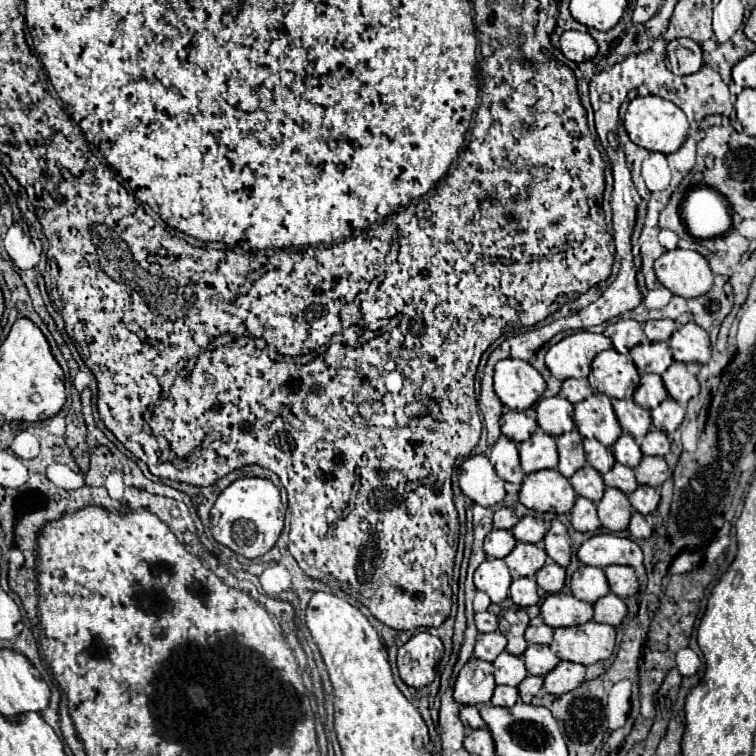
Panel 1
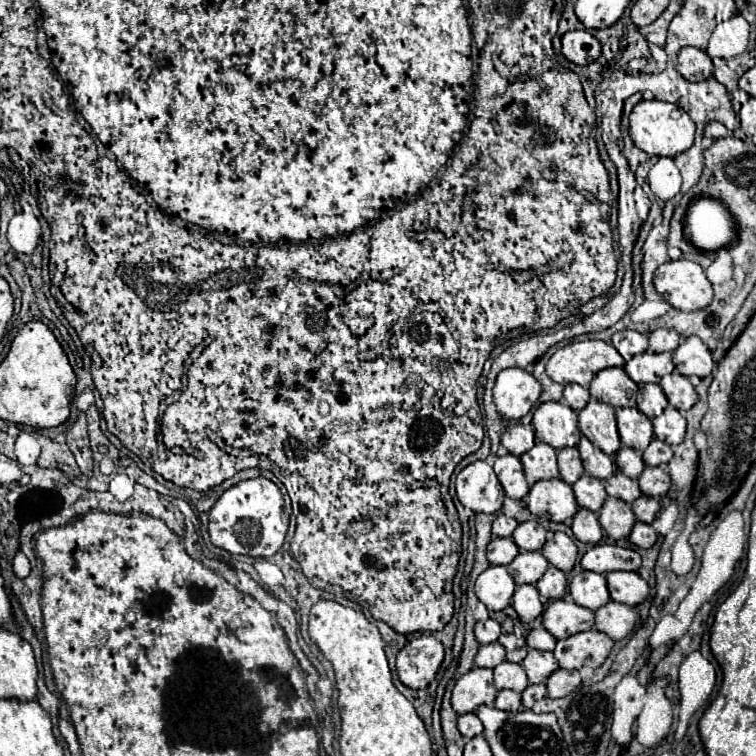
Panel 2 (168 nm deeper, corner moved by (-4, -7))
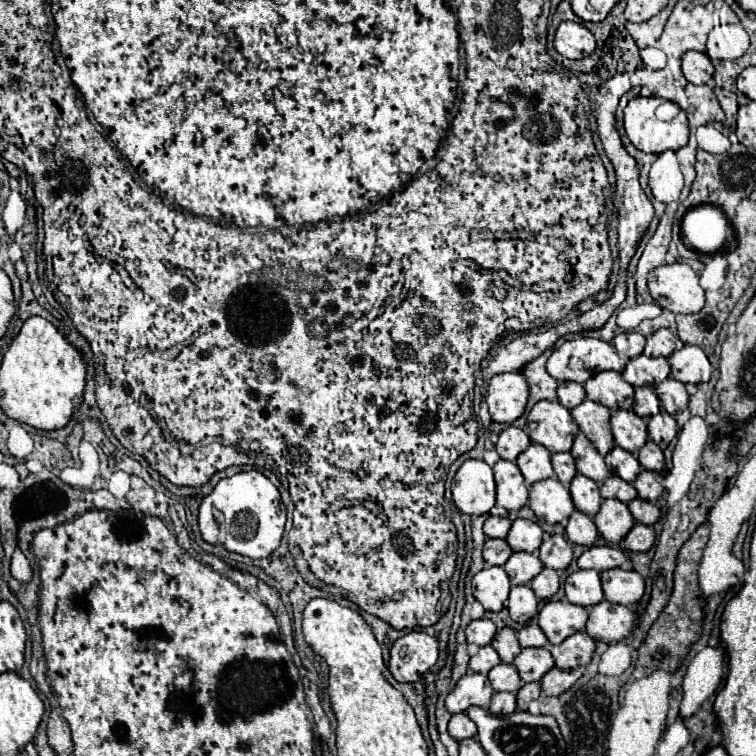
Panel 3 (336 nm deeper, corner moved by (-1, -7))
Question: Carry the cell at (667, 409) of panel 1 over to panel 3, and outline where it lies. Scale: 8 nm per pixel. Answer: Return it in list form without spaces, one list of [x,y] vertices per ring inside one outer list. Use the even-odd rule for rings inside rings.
[[[658,412],[656,416],[650,416],[650,420],[648,420],[648,436],[662,450],[666,450],[666,446],[676,438],[676,434],[678,434],[678,428],[676,428],[674,416],[670,416],[668,412]]]

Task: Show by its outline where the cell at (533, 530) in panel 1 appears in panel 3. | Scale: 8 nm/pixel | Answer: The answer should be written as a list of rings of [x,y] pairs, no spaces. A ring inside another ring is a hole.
[[[516,518],[512,522],[512,528],[510,528],[508,536],[506,536],[506,542],[514,552],[520,552],[520,550],[522,552],[534,552],[542,544],[542,530],[532,520]]]

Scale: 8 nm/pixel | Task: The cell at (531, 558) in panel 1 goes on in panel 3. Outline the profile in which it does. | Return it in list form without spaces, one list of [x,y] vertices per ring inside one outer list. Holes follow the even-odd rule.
[[[514,552],[508,562],[504,564],[504,570],[510,576],[510,584],[518,586],[518,584],[530,584],[532,578],[536,574],[542,572],[542,562],[538,558],[538,554],[528,554],[528,552]]]

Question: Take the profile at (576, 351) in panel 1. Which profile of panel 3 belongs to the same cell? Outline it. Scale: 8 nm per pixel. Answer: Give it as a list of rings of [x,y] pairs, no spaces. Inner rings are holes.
[[[572,338],[556,348],[548,360],[548,374],[556,380],[584,384],[596,370],[624,370],[624,360],[610,342],[598,338]]]

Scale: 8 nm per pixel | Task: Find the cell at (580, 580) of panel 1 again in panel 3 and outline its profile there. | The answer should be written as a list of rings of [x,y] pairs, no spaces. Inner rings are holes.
[[[576,570],[566,578],[564,592],[568,602],[578,606],[594,606],[604,600],[600,574],[596,570]]]

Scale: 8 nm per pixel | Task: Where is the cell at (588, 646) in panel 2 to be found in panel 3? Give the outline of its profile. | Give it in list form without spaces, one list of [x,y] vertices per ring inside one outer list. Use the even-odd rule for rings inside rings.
[[[584,632],[572,634],[558,646],[548,646],[556,666],[562,670],[586,666],[592,660],[594,648],[596,648],[596,642],[592,638],[588,638],[588,634],[584,634]]]

